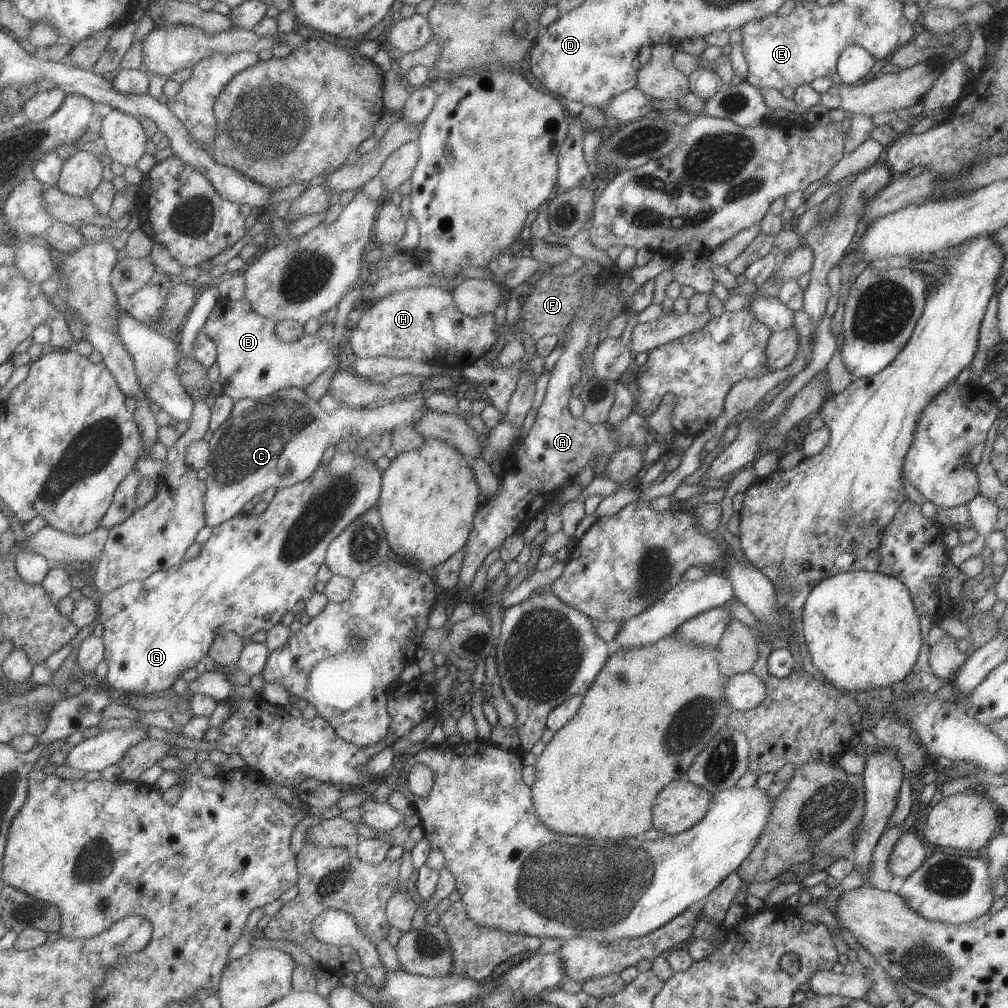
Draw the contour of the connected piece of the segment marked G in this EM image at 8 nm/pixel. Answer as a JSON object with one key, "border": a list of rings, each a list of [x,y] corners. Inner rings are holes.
{"border":[[[355,450],[335,452],[333,458],[327,464],[320,464],[320,467],[307,480],[277,490],[268,507],[262,513],[258,515],[242,513],[213,528],[210,537],[201,546],[200,554],[195,558],[190,560],[183,559],[175,567],[156,572],[148,579],[131,581],[119,587],[116,591],[103,594],[99,600],[99,618],[104,625],[102,639],[106,644],[105,658],[109,668],[104,681],[105,685],[115,691],[119,699],[131,694],[143,695],[160,690],[169,690],[183,676],[185,670],[188,668],[196,668],[199,662],[205,658],[205,655],[209,654],[212,644],[220,633],[233,631],[243,638],[250,638],[255,632],[261,632],[263,630],[267,633],[271,631],[276,624],[279,624],[283,620],[283,616],[287,612],[292,612],[297,617],[300,612],[305,610],[307,602],[315,594],[317,572],[319,572],[319,568],[323,564],[326,564],[326,556],[328,555],[329,547],[332,546],[333,540],[353,524],[354,521],[361,518],[366,512],[371,511],[373,507],[381,506],[383,476],[384,471],[377,468],[374,460],[366,459],[364,456],[358,455]]]}

